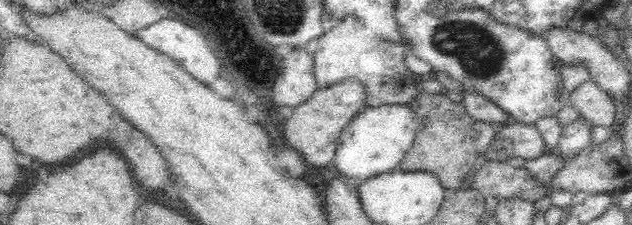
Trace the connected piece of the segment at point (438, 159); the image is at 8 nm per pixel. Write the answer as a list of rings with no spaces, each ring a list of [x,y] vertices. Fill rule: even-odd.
[[[420,93],[411,98],[409,107],[415,112],[418,121],[415,139],[407,153],[403,155],[399,167],[401,169],[426,169],[432,171],[441,180],[446,188],[459,188],[463,180],[470,176],[474,171],[473,167],[479,153],[475,148],[475,139],[473,134],[476,130],[477,120],[470,117],[466,106],[462,103],[453,102],[448,96],[443,94]]]

